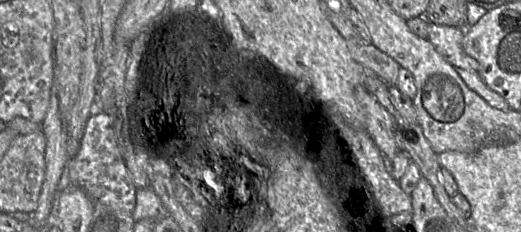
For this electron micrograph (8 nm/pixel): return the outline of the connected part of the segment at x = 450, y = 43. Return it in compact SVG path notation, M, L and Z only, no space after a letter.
M430 24L428 40L436 51L454 68L479 71L479 64L466 55L463 38L466 28Z

